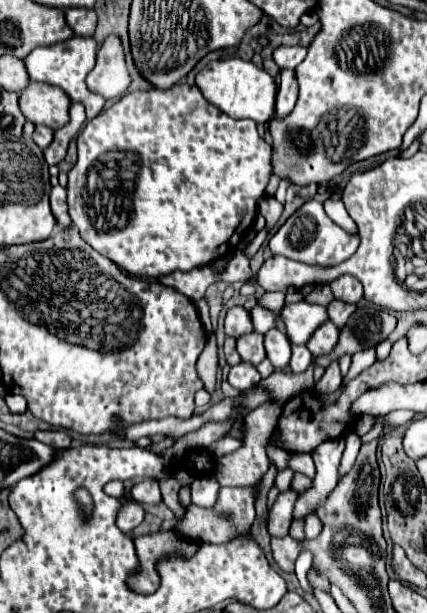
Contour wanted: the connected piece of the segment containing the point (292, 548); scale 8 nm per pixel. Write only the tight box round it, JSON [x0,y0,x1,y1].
[270,536,302,573]

